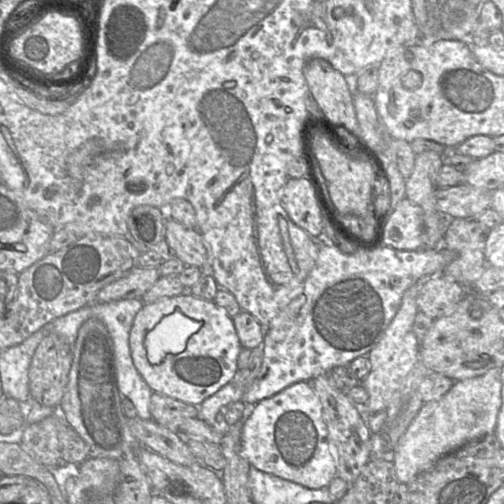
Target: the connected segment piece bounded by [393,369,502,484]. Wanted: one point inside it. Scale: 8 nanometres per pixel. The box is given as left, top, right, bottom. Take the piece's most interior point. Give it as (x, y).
(469, 410)

